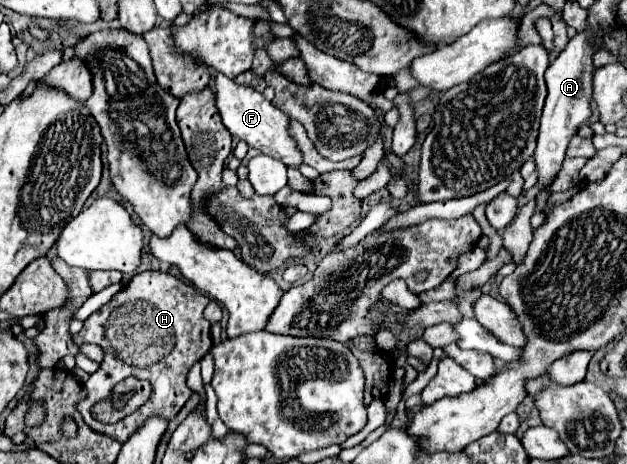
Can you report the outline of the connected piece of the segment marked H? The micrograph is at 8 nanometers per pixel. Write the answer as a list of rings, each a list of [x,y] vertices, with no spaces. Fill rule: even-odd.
[[[146,270],[136,274],[128,286],[124,286],[106,306],[84,320],[84,328],[74,334],[74,342],[92,342],[102,346],[106,352],[100,368],[86,380],[88,412],[82,412],[82,418],[94,432],[110,436],[124,444],[134,432],[144,426],[148,418],[160,416],[170,420],[178,414],[178,410],[192,394],[186,384],[188,370],[212,348],[208,328],[210,322],[202,314],[208,302],[210,300],[202,292],[182,282],[180,278],[168,272]],[[128,376],[148,380],[152,384],[148,402],[138,412],[124,416],[116,424],[104,424],[92,418],[90,408],[102,400],[110,400],[114,386]]]

